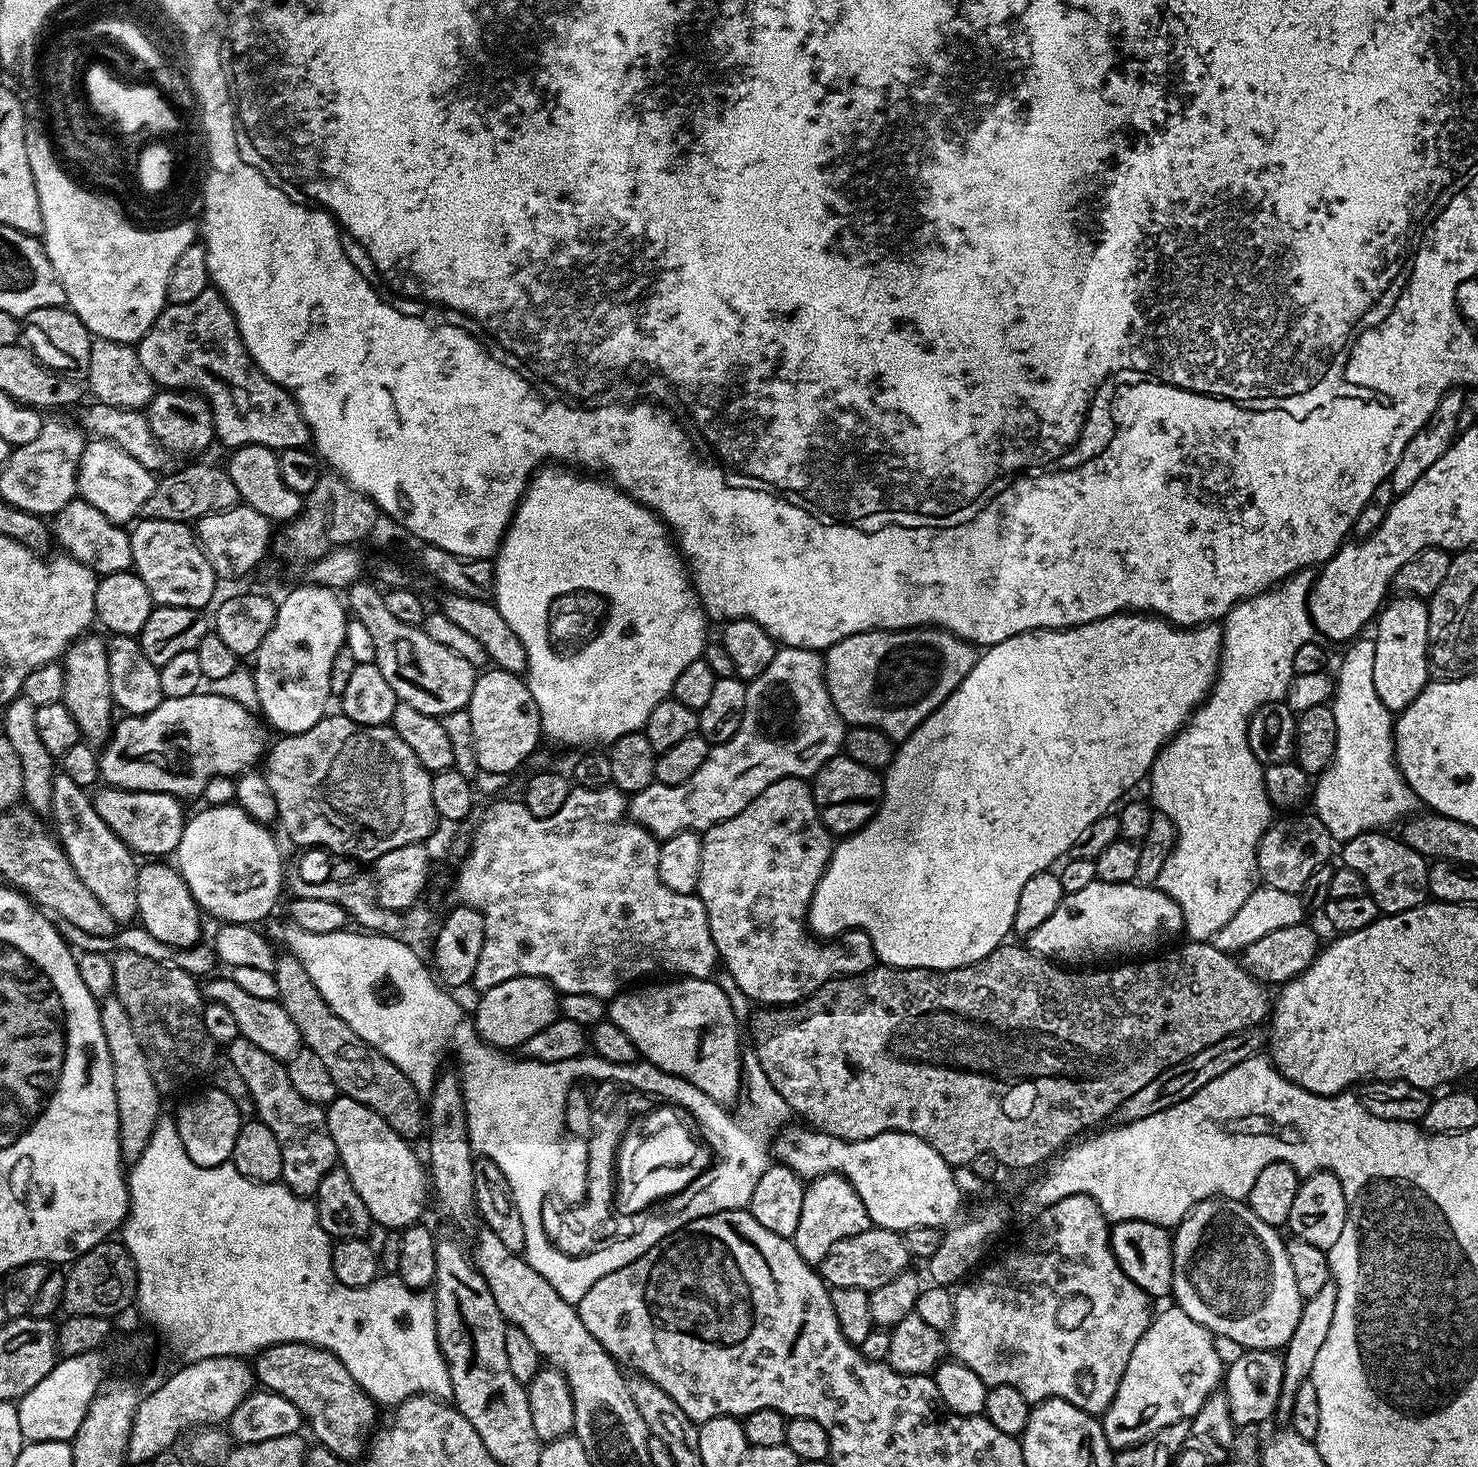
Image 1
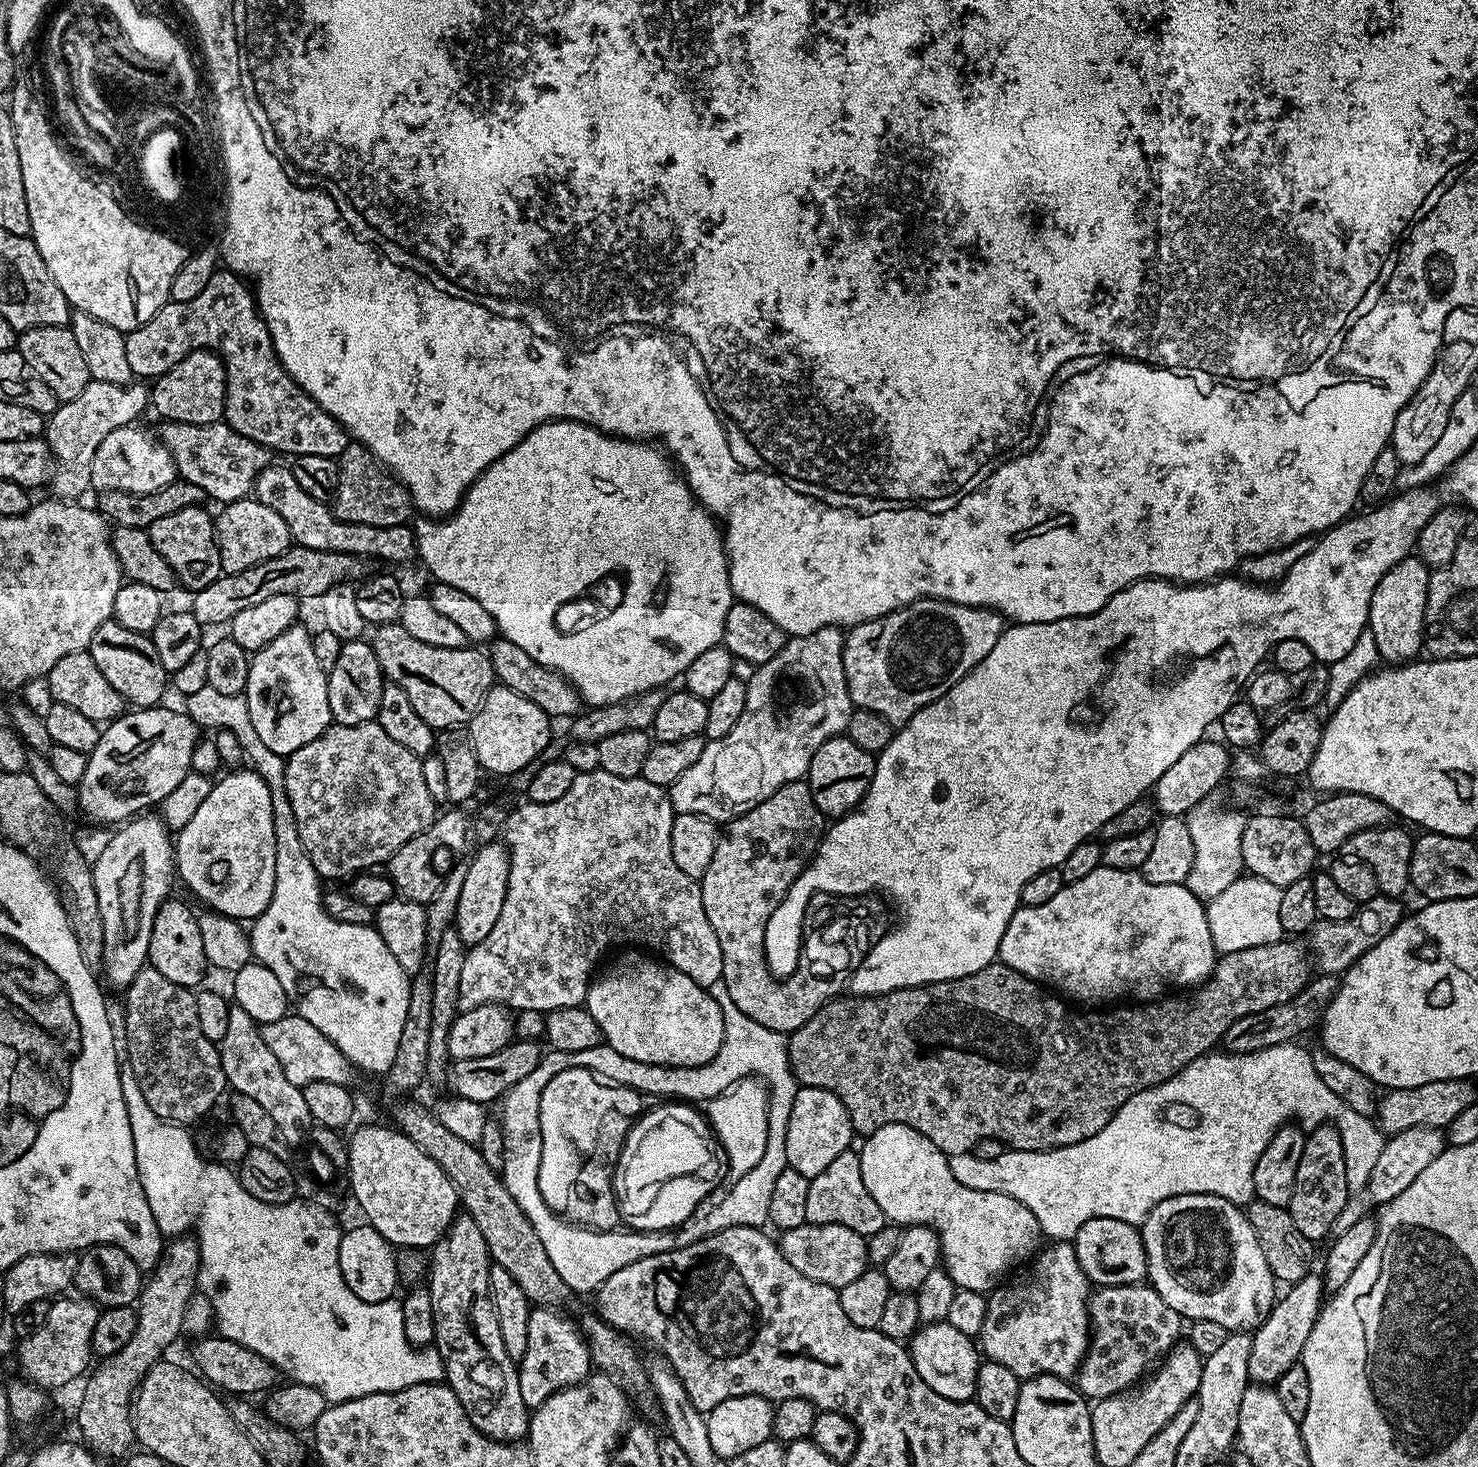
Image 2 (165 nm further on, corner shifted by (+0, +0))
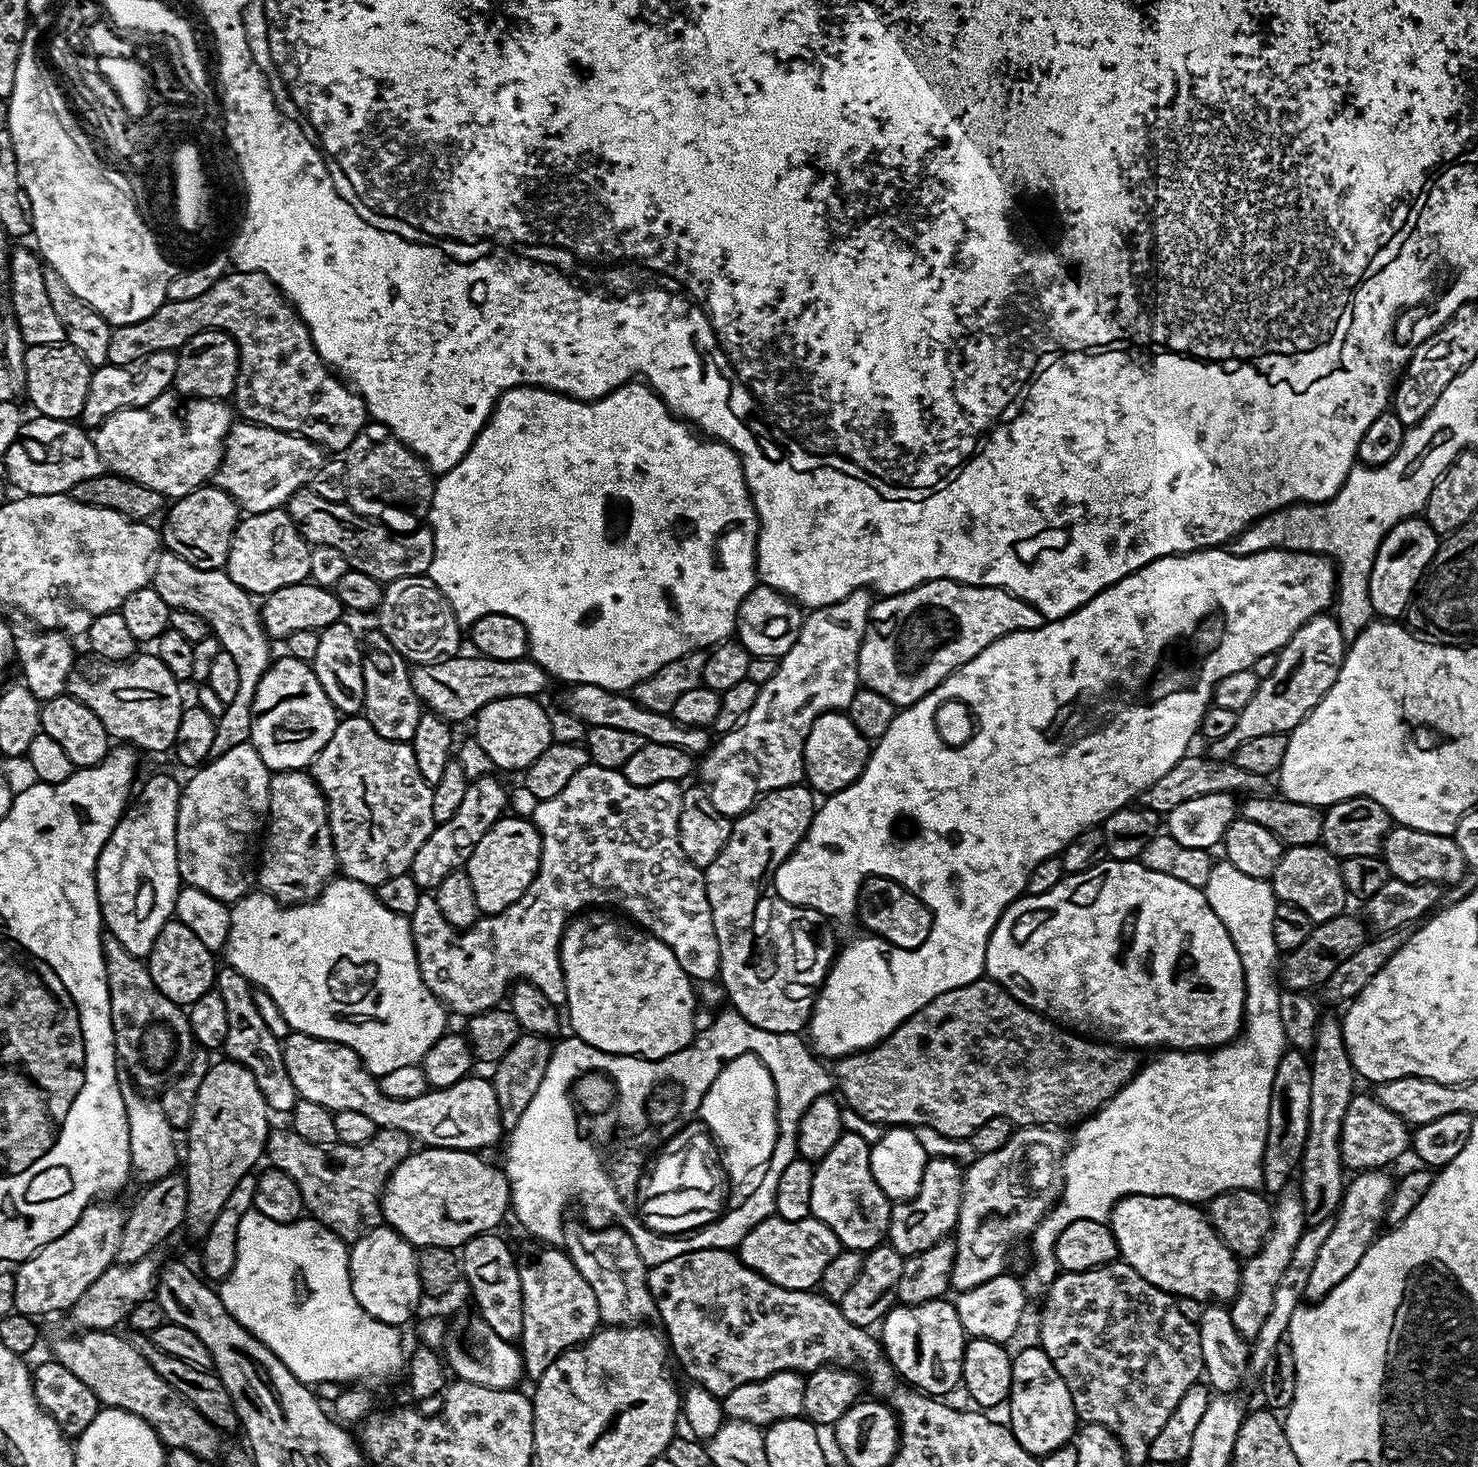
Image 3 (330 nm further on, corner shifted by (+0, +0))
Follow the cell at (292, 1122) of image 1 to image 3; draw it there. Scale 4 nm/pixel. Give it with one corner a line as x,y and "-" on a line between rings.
224,966
217,971
214,990
226,1006
226,1023
230,1025
226,1030
223,1055
229,1060
246,1066
246,1070
254,1074
254,1082
258,1082
258,1090
262,1090
262,1098
266,1098
269,1109
273,1113
291,1113
298,1099
296,1087
294,1082
290,1082
290,1074
286,1074
281,1041
272,1033
270,1026
266,1026
262,1014
258,1014
253,985
238,970

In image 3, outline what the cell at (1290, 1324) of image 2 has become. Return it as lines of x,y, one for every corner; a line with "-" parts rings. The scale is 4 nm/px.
1360,1170
1356,1176
1347,1181
1344,1196
1340,1199
1340,1207
1332,1220
1330,1235
1326,1237
1326,1243
1318,1250
1318,1259
1314,1261
1314,1267
1310,1270
1310,1279
1306,1281
1304,1300
1315,1302
1326,1300
1330,1290
1342,1282
1342,1278
1351,1276
1354,1266
1362,1262
1362,1254
1374,1243
1376,1237
1381,1235
1382,1227
1388,1215
1388,1202
1392,1199
1394,1180
1388,1177
1384,1170

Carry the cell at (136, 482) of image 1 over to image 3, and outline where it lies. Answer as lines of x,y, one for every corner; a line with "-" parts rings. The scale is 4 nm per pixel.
169,390
146,406
110,414
95,429
94,439
109,473
150,486
175,502
211,481
222,462
224,440
233,423
233,409
225,401
194,400

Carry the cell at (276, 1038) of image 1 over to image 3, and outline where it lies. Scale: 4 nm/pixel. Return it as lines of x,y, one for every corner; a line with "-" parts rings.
289,1031
283,1037
282,1047
286,1074
290,1074
290,1082
294,1082
297,1097
318,1102
318,1106
326,1106
333,1114
342,1110
358,1110
358,1114
366,1114
377,1129
402,1130
413,1141
430,1148
479,1153
484,1150
480,1148
498,1143
500,1135
501,1140
505,1135
498,1110
498,1094
494,1094
494,1086
487,1075
469,1074
454,1082
454,1086
433,1088
418,1098
403,1100
382,1094
379,1079
364,1067
352,1046

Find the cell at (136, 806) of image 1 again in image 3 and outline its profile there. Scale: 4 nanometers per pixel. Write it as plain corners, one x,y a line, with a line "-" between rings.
167,550
157,555
150,577
150,586
158,590
162,602
170,609
190,610
208,623
211,635
218,637
223,651
238,662
238,695
234,702
225,705
221,717
216,718
214,742
210,745
210,757
226,754
226,750
234,750
234,746
242,746
252,739
252,699
258,690
258,682
262,682
262,674
266,674
274,653
268,643
270,637
264,631
264,623
260,620
258,604
255,599
228,577
227,571
198,570
198,566
190,566
186,558
178,558
178,554

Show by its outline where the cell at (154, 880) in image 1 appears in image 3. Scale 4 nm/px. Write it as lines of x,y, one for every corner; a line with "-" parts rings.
173,918
166,922
166,926
162,926
158,938
154,938
154,946
146,963
150,978
154,978
154,986
158,986
158,990
162,990
170,1002
187,1006
198,1002
202,994
213,991
218,971
216,959
213,952
206,950
204,943
187,926
182,926
180,920

